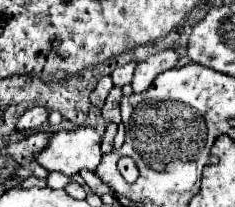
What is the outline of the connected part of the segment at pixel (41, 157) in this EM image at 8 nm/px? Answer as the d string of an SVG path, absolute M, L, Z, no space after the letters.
M78 127L74 131L58 131L50 145L34 155L36 163L48 171L60 171L68 177L82 169L94 171L100 163L102 137L92 127Z

